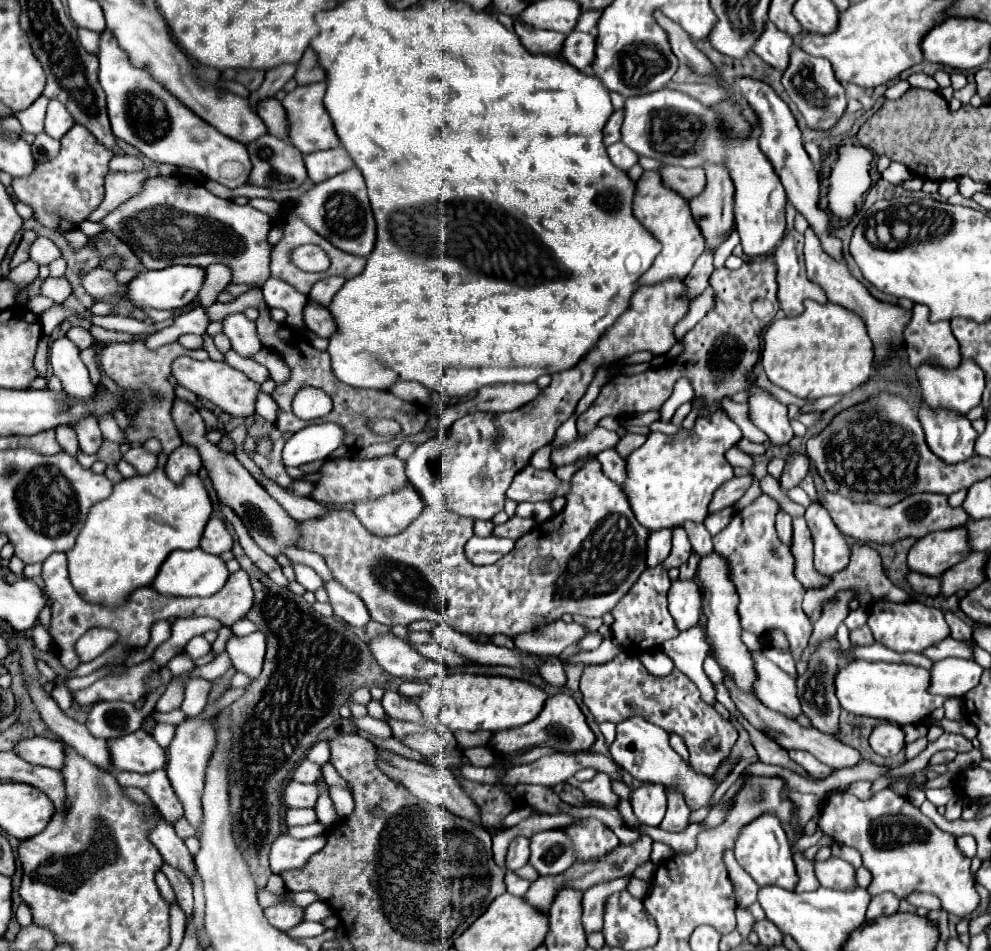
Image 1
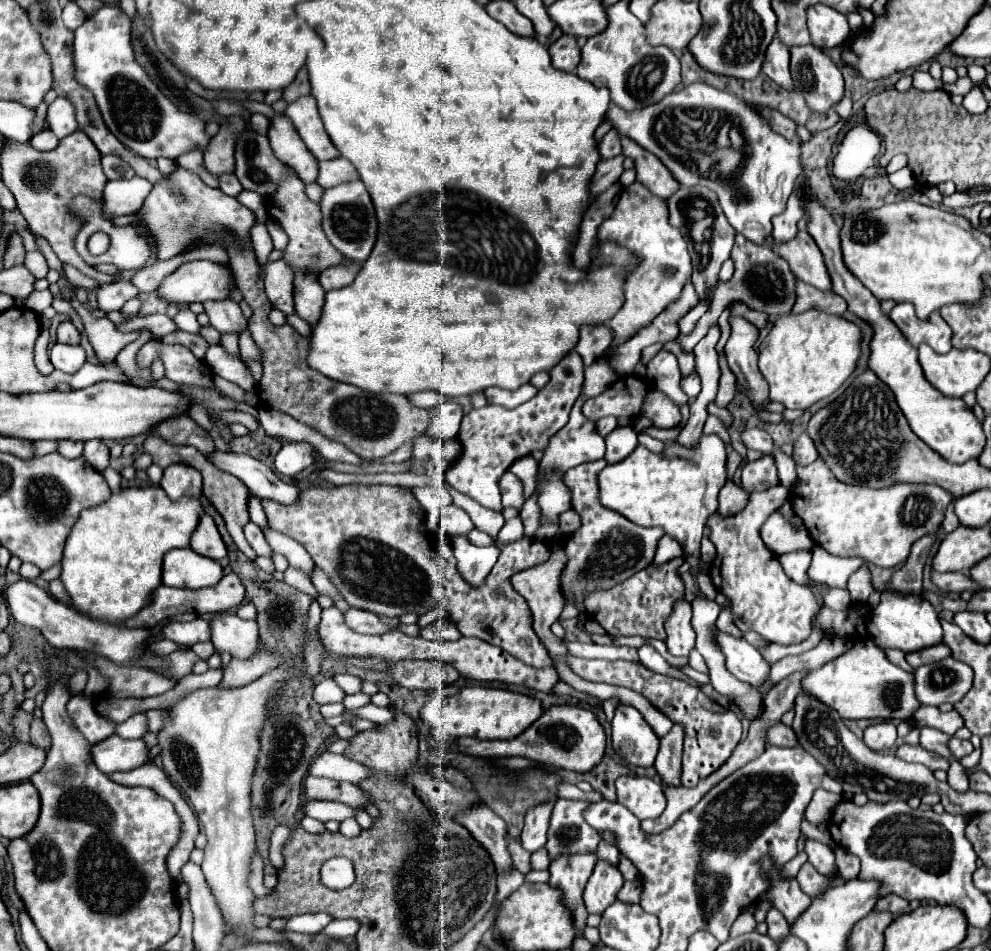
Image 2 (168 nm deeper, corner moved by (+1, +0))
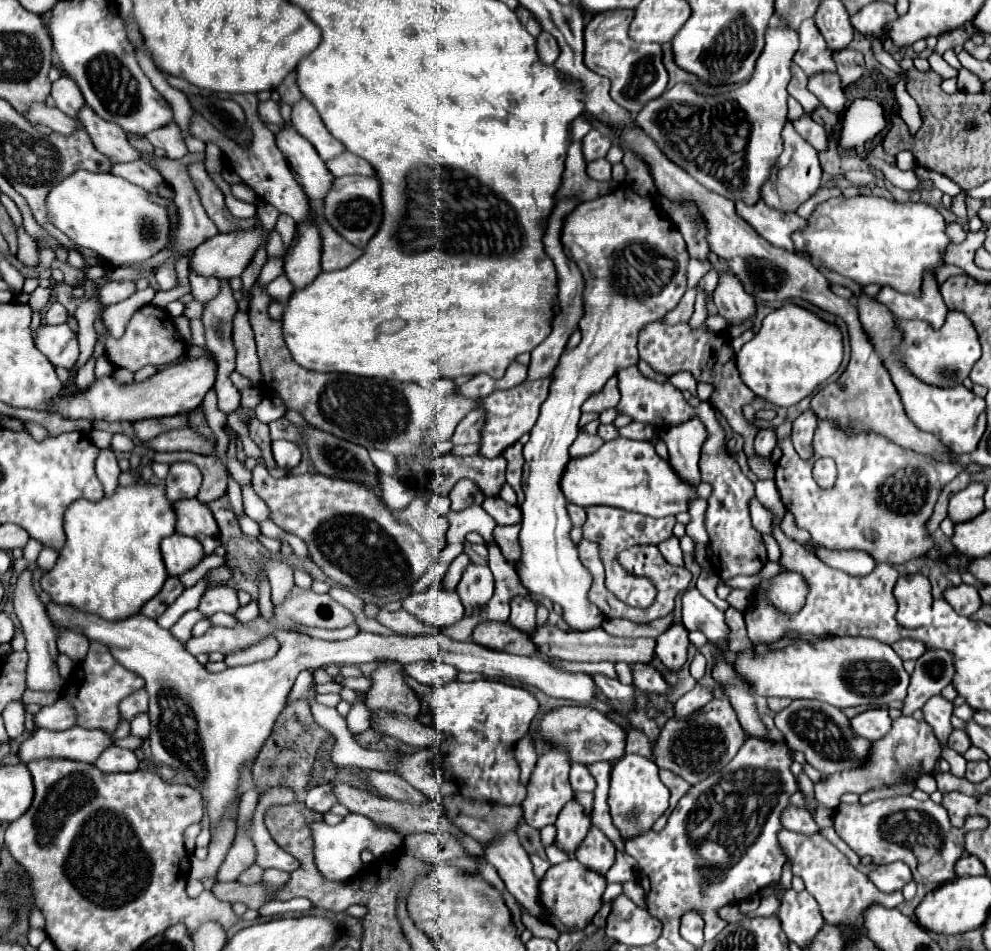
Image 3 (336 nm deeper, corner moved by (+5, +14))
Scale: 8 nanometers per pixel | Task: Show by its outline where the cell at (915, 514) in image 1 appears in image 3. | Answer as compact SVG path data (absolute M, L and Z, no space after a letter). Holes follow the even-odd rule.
M819 420L819 426L815 430L815 442L813 442L815 454L809 460L799 458L799 454L791 444L791 438L777 440L777 446L783 450L783 456L777 462L775 484L777 490L781 492L781 502L793 514L797 528L803 528L811 534L811 544L805 546L809 552L815 554L817 546L827 550L863 550L877 564L885 562L897 566L907 560L925 556L935 546L935 540L931 534L927 534L925 524L933 514L937 496L943 490L943 486L959 474L959 468L955 464L951 466L949 462L937 462L927 454L897 446L889 442L885 436L875 432L859 432L847 436L847 432L839 430L839 424L835 420ZM823 456L831 456L839 470L835 488L831 490L819 488L811 476L811 468L815 460Z

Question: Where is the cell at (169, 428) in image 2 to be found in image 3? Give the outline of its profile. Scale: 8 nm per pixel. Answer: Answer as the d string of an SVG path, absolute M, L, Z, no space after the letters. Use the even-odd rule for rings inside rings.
M165 416L165 418L145 418L145 420L137 420L133 424L135 428L135 436L139 440L151 440L155 436L159 436L165 430L173 430L173 428L183 428L189 426L187 416Z

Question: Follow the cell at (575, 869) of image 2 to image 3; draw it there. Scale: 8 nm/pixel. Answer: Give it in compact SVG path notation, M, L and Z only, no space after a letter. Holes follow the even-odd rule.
M573 798L559 812L559 818L557 818L555 826L557 826L555 842L563 850L567 850L571 858L575 858L575 846L579 846L579 842L585 838L587 830L591 828L591 818L587 816L585 808Z

